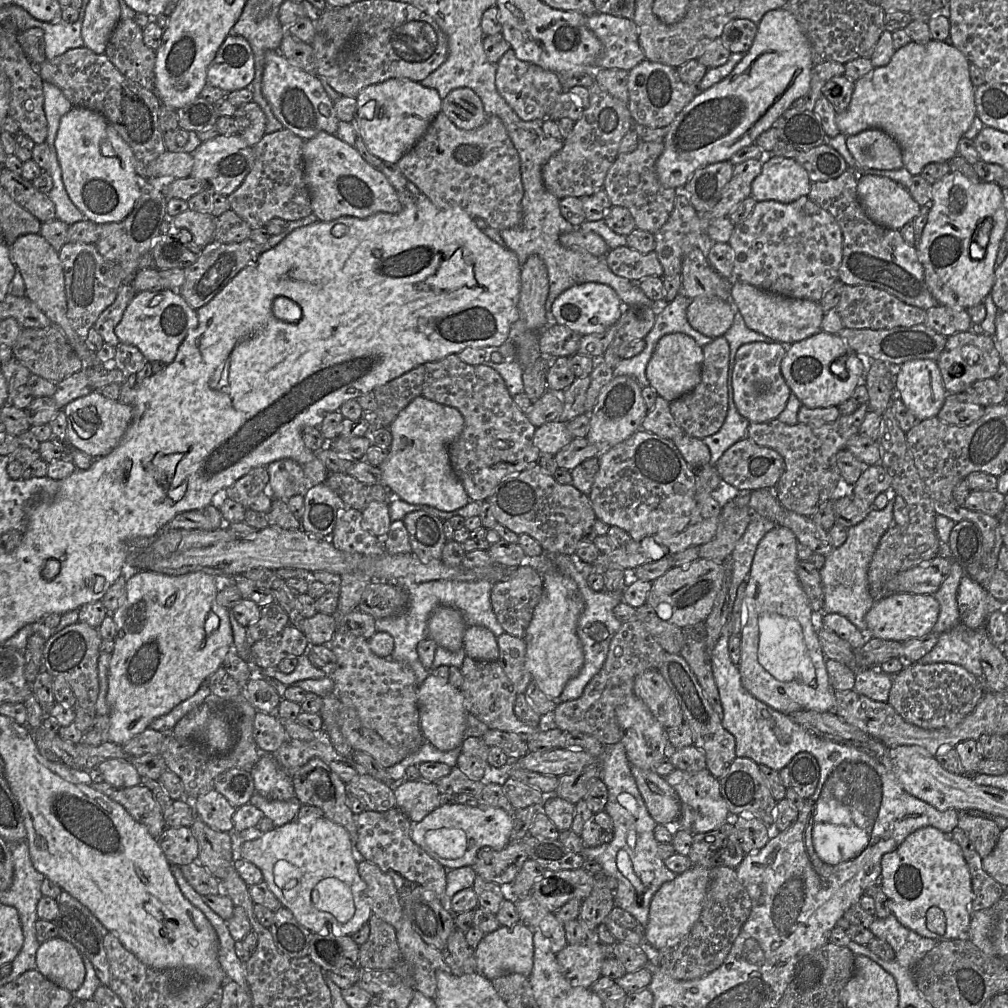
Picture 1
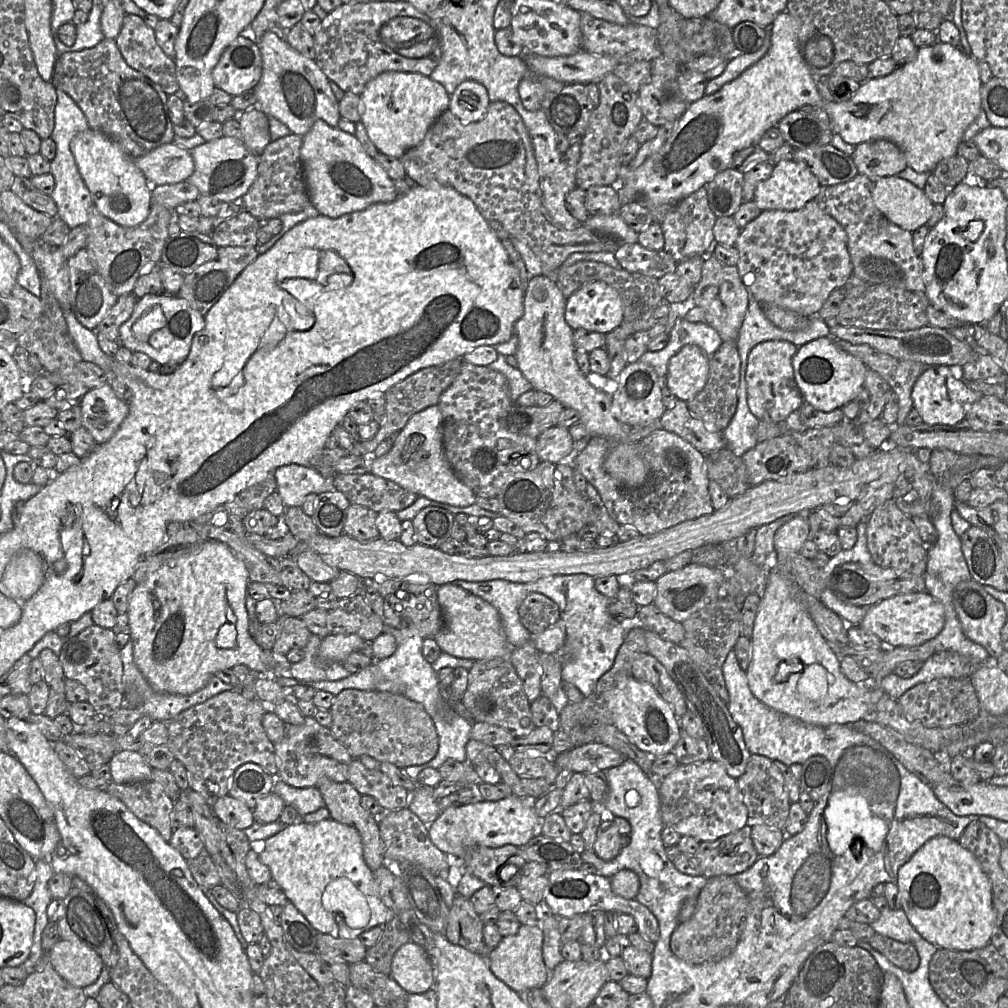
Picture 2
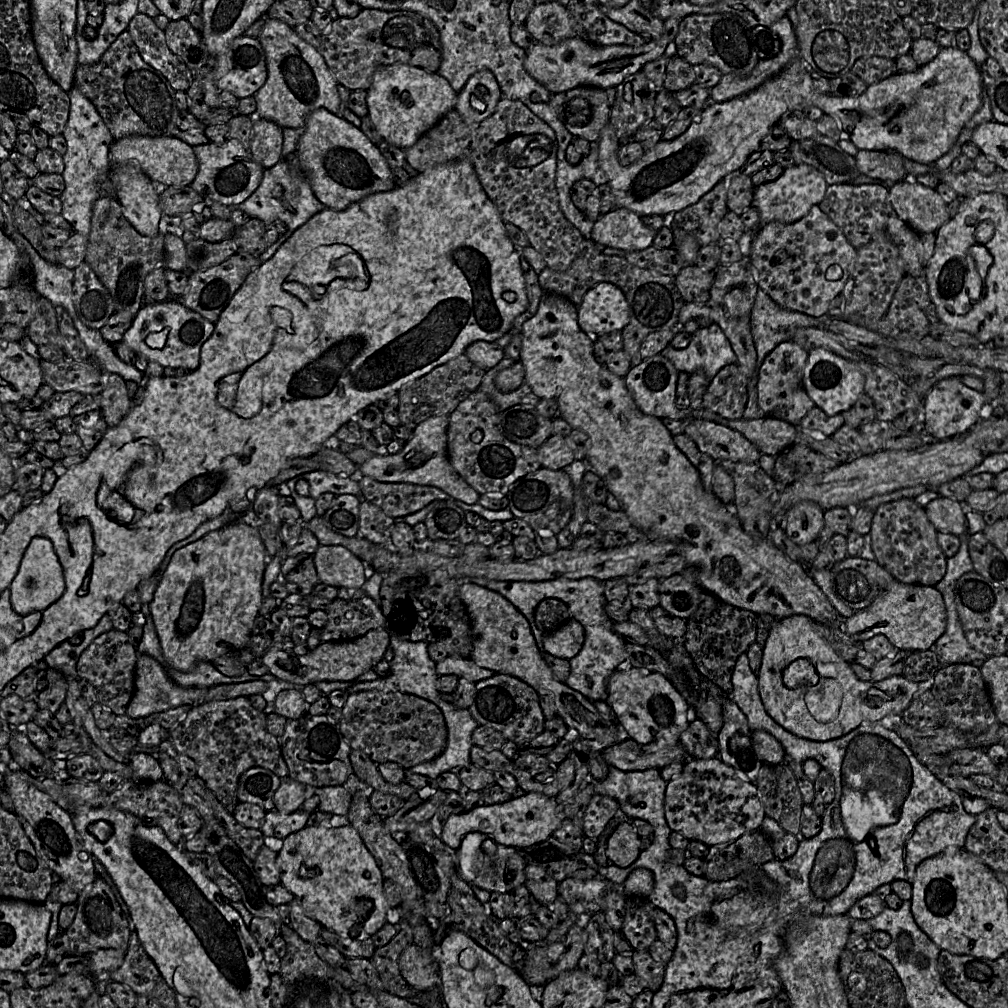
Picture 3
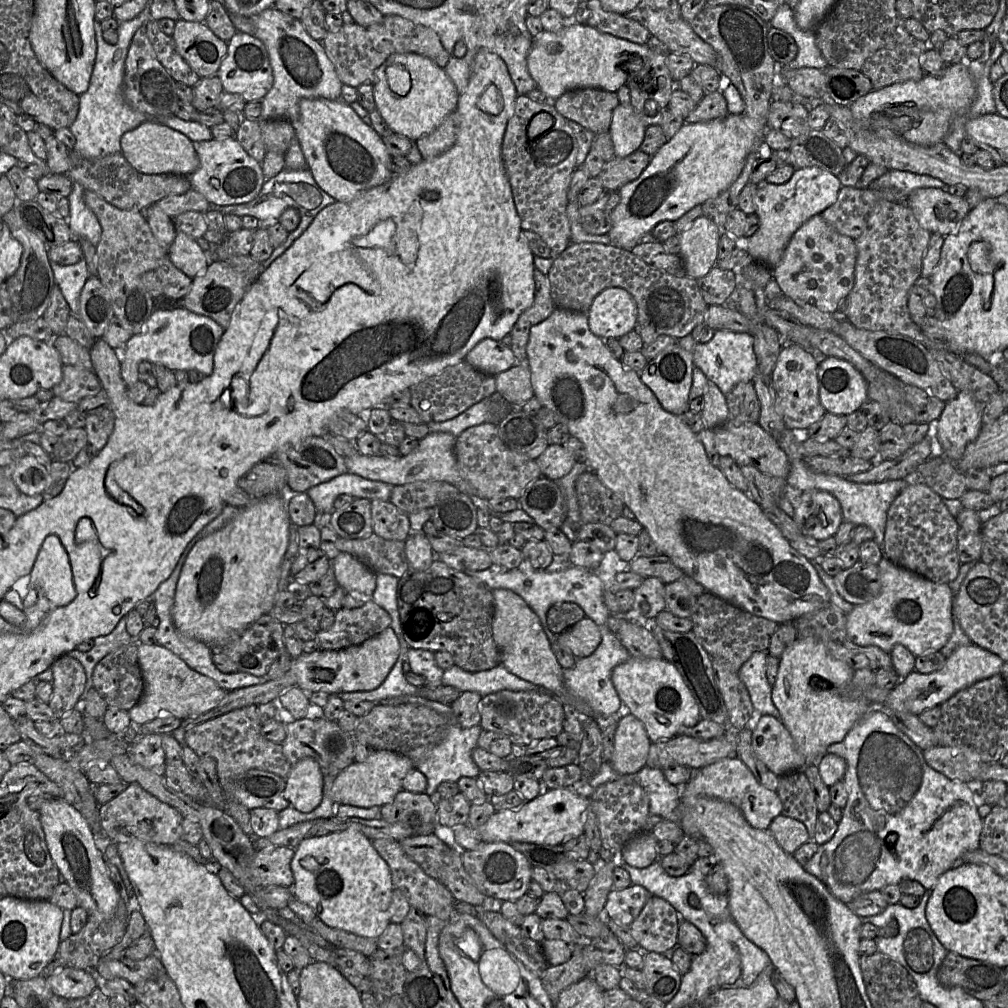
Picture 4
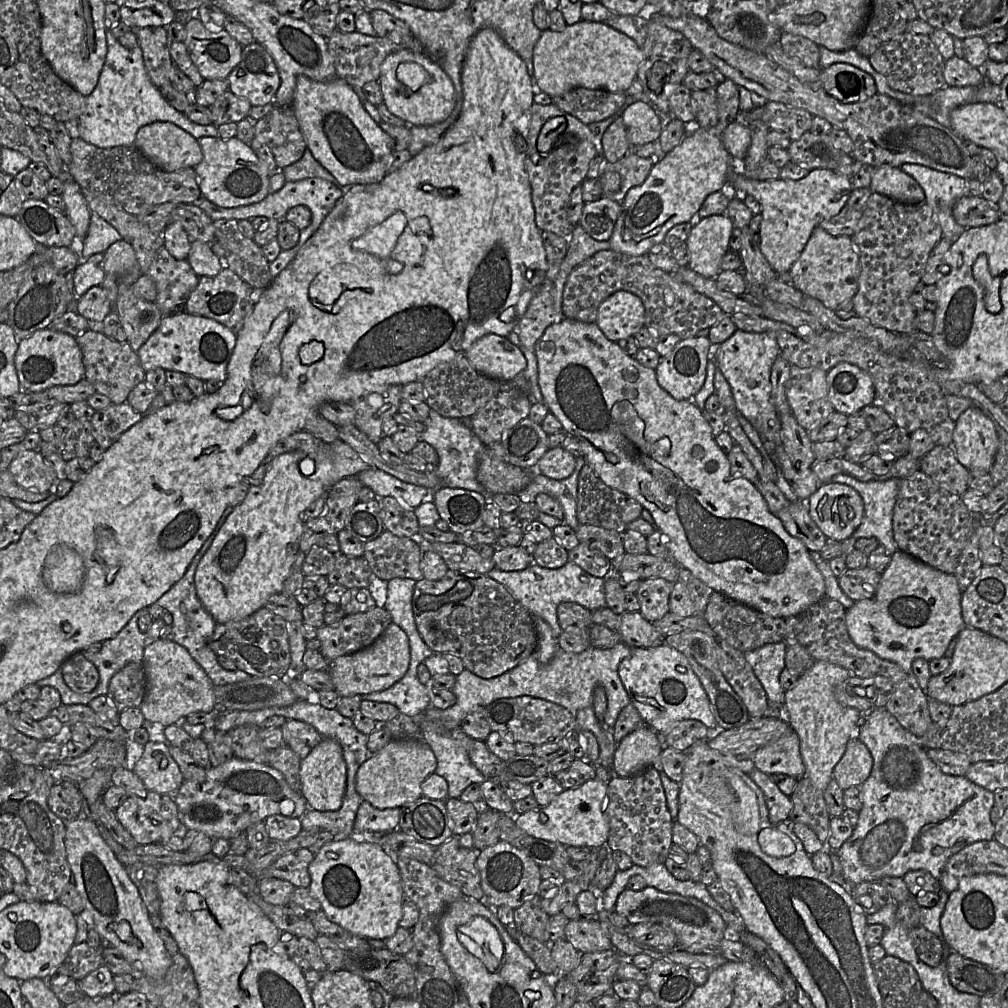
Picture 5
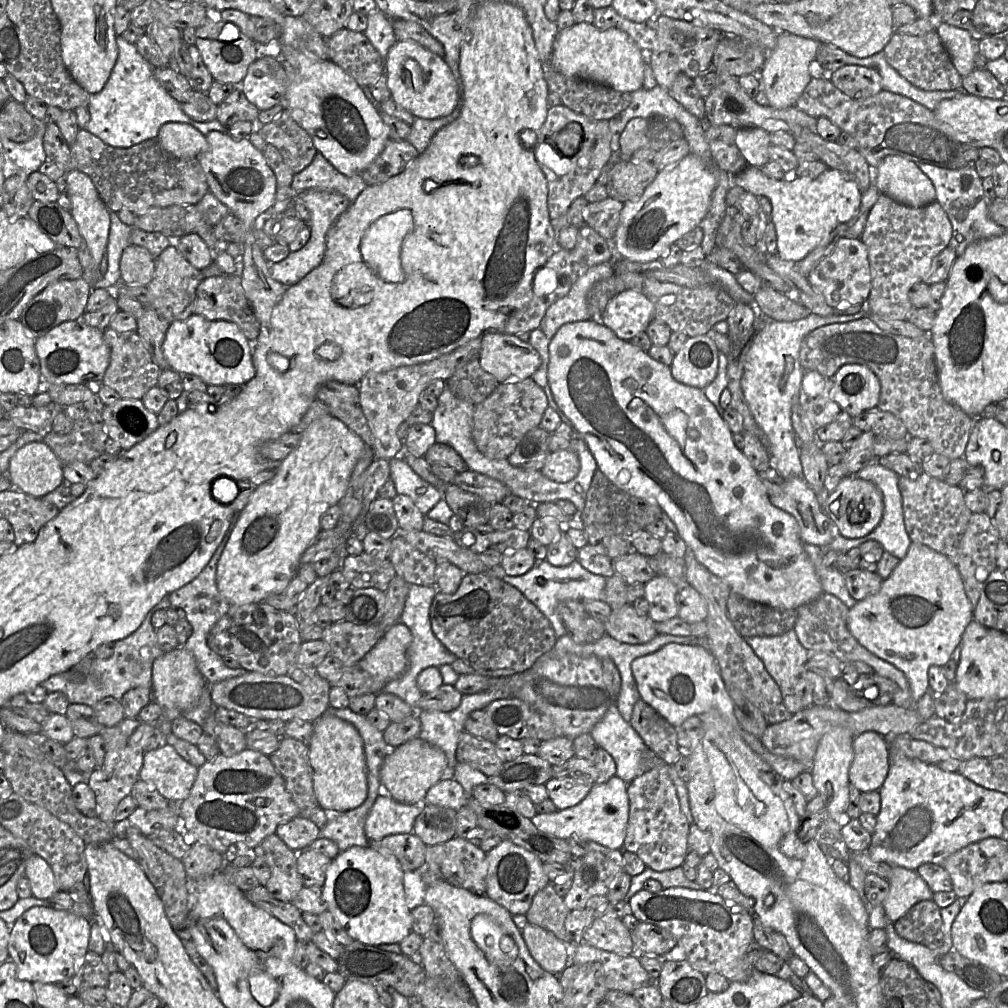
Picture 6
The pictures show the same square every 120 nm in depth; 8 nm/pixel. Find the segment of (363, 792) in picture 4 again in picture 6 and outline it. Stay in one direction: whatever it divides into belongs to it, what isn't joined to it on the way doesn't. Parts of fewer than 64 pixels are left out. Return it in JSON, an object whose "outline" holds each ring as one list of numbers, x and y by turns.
{"outline":[[411,739,397,746,384,759,380,770,380,782,387,795,408,805,425,802,428,790,438,783,447,773,447,758,438,747,422,740]]}

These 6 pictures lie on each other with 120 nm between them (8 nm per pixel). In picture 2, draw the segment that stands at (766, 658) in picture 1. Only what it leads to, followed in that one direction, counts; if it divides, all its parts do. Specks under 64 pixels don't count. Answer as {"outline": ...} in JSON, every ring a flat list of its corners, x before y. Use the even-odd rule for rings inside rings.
{"outline":[[797,514,780,526,774,535,774,554,772,562,768,564,768,574,763,591,760,595,760,602,754,621,753,632,750,637,752,646,752,659,746,670,749,688,754,696,766,706,795,717,805,723,816,726,829,726,831,724,851,724,865,715,874,711,874,706,883,695,877,687,877,682,870,676,864,683,854,683,841,672,840,657,836,649,829,644,821,635,807,610,799,600,796,585,792,578,784,570,784,561,791,554,799,552,803,544,811,537,809,521,806,514],[798,659,804,664,800,673,790,675,782,683,775,681,778,666,781,662]]}

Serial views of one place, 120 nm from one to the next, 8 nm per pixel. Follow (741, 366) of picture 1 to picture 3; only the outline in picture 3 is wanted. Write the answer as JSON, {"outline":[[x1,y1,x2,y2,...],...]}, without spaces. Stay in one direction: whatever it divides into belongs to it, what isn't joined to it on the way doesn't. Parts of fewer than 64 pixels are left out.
{"outline":[[792,341,777,345,758,370,757,402,766,416,799,426,803,417,815,407,803,384,803,371,808,352]]}

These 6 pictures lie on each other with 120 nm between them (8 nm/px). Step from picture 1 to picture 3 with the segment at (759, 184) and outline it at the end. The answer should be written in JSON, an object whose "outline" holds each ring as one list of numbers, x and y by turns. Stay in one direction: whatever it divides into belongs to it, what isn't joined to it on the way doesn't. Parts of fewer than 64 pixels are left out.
{"outline":[[794,164,785,168,779,178,755,188,752,205,760,214,760,227,772,221,792,224,803,218,813,205,823,200,827,186,824,176,810,165]]}

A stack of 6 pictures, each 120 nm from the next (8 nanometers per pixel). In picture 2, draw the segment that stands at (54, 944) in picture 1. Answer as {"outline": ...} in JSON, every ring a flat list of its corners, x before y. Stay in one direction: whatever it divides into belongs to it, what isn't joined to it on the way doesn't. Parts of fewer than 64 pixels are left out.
{"outline":[[61,939,45,954,64,980,82,989,93,984,105,967,101,957,94,950,65,939]]}

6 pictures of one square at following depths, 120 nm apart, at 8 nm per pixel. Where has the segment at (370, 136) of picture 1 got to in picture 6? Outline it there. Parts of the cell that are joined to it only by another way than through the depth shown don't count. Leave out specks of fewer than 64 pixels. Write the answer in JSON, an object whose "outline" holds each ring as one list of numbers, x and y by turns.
{"outline":[[398,41,384,61,390,97,413,116,436,119,451,114,459,101,459,86,444,58,415,41]]}

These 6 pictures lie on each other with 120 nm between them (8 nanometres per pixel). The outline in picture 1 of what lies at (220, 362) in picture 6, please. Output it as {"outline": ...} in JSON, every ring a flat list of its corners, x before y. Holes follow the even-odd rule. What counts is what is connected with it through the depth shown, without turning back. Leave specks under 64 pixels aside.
{"outline":[[176,290,137,292,125,309,115,334,121,343,136,346,149,362,170,364,190,331,198,325,197,311],[97,390,71,401,62,410,67,418,66,443,93,458,104,457,119,445,134,416,132,404,108,399]]}

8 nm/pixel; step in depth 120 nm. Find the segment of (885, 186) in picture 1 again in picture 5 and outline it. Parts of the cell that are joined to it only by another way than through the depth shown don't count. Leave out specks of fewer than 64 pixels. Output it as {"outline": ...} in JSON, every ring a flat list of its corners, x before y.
{"outline":[[970,195,956,202,953,207,953,216,959,225,971,228,995,223,1003,215,997,203]]}

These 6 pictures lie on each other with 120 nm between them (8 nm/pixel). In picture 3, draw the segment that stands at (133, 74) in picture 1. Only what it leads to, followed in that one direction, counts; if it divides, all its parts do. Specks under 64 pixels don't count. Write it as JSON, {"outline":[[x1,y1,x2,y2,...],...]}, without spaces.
{"outline":[[137,13,129,22,127,31,142,59,161,72,174,91,186,92,195,74,169,49,164,31,156,26,153,19]]}

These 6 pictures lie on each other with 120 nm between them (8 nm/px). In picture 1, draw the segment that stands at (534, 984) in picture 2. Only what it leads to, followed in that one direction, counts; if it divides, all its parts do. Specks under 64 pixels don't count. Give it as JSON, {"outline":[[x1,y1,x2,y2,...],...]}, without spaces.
{"outline":[[522,923,512,926,501,926,497,930,485,934,475,948,477,972,489,980,510,973,529,977,534,966,533,935,534,930]]}

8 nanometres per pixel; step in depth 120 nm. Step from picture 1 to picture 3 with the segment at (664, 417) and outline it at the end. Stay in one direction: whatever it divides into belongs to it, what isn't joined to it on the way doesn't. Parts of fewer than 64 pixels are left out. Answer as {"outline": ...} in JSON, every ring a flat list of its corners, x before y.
{"outline":[[692,419,687,423,683,434,715,461,759,463,762,457,758,448,739,431,713,421]]}

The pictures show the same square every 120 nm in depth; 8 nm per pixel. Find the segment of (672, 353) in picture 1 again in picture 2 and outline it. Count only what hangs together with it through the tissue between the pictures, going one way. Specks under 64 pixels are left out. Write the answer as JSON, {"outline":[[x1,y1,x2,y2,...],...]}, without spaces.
{"outline":[[694,344,684,345,668,363,664,385,679,400,692,400,709,376,709,357]]}

